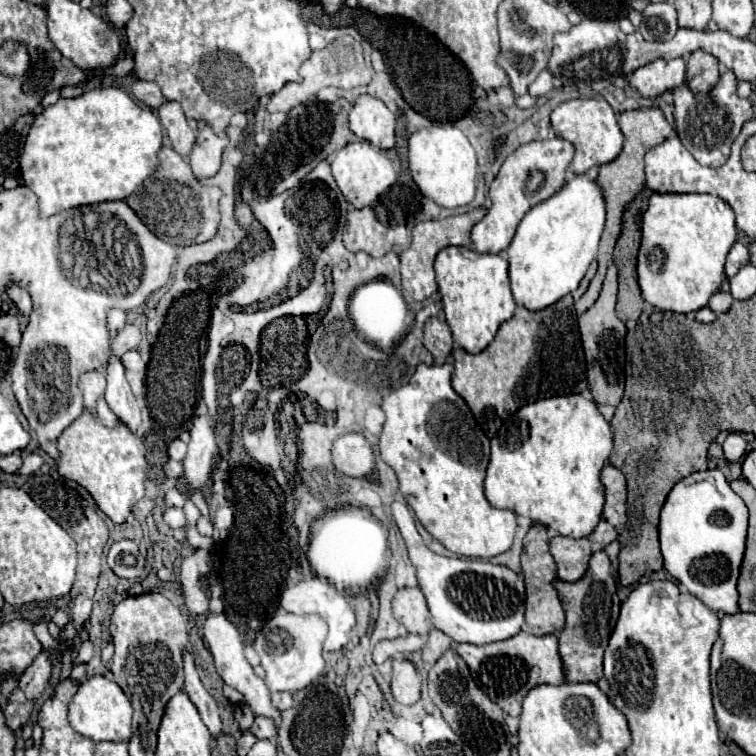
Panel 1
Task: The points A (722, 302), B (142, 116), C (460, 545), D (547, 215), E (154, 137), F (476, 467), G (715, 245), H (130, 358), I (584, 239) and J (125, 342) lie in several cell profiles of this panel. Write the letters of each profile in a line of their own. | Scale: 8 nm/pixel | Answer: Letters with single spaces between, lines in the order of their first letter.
A
B E
C F
D I
G
H
J

